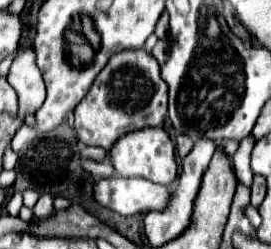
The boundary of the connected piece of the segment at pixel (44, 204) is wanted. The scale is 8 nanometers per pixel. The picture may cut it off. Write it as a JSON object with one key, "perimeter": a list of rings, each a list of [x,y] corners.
{"perimeter":[[[42,194],[42,196],[38,198],[38,202],[36,202],[36,206],[32,208],[32,212],[34,212],[36,218],[46,220],[48,214],[54,214],[54,212],[56,212],[56,210],[54,210],[54,198],[52,198],[50,194]]]}

